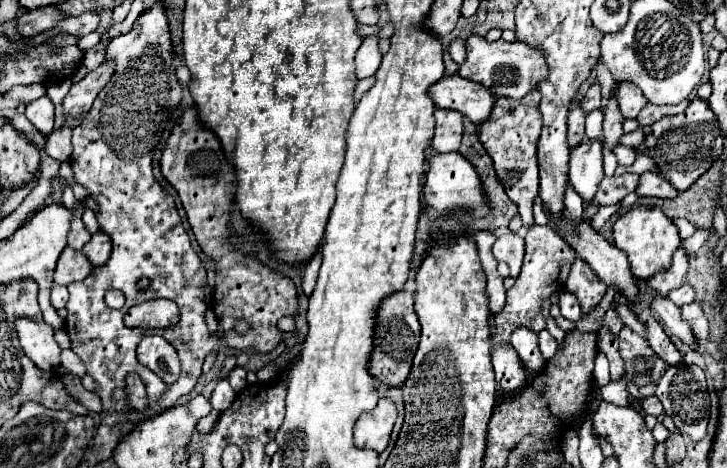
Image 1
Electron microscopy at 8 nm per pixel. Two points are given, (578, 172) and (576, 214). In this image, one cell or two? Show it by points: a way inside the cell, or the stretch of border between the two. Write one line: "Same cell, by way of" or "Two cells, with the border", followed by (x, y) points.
Two cells, with the border (568, 180), (570, 181), (572, 188), (575, 188), (575, 191), (583, 198), (585, 205)

